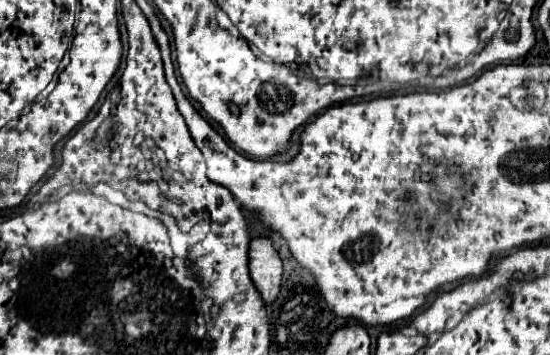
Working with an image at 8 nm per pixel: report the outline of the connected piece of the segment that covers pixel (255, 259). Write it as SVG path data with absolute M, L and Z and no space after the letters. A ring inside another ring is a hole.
M253 237L249 243L249 271L255 287L265 303L273 303L279 295L283 263L269 237Z

